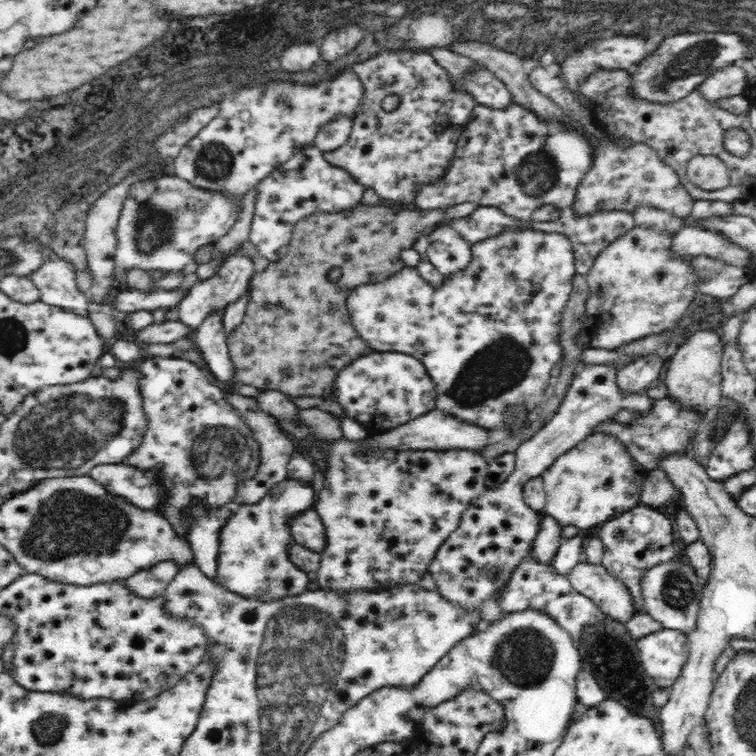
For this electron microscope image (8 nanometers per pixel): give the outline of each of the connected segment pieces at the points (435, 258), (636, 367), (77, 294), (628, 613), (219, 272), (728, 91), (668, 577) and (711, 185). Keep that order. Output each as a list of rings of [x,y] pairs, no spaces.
[[[450,224],[427,233],[428,248],[424,253],[441,275],[454,275],[468,266],[472,258],[472,244]]]
[[[654,353],[622,366],[617,370],[616,386],[624,394],[644,392],[649,386],[658,383],[665,360],[663,354]]]
[[[46,259],[29,274],[40,291],[39,300],[74,314],[87,315],[90,299],[76,284],[76,269],[69,261]]]
[[[582,561],[566,576],[576,592],[595,601],[605,616],[612,620],[628,622],[636,613],[632,610],[634,601],[628,588],[611,576],[602,563],[596,565]]]
[[[239,251],[229,254],[224,258],[221,266],[216,270],[216,274],[208,279],[198,281],[188,294],[182,298],[178,304],[178,319],[182,324],[189,326],[192,332],[186,337],[192,339],[193,332],[202,324],[202,321],[216,310],[225,310],[230,304],[234,304],[238,298],[248,292],[248,288],[252,276],[255,272],[252,268],[253,262],[249,255],[245,255]]]
[[[735,65],[726,66],[707,76],[697,88],[710,104],[720,106],[720,100],[744,93],[747,84],[745,70]]]
[[[677,557],[667,563],[660,563],[648,569],[642,576],[644,601],[643,613],[650,614],[663,628],[682,631],[687,634],[695,629],[702,598],[703,581],[695,574],[692,565],[684,564]]]
[[[694,156],[688,162],[686,175],[696,187],[708,192],[714,192],[729,185],[728,167],[717,156]]]

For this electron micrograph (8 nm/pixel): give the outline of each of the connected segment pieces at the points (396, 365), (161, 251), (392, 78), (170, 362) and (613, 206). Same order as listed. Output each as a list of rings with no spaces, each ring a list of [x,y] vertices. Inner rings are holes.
[[[374,351],[353,360],[335,380],[335,397],[347,417],[360,422],[370,433],[394,430],[436,409],[435,384],[423,361],[402,352]]]
[[[171,172],[156,180],[138,180],[130,187],[117,223],[114,276],[124,276],[132,267],[181,271],[195,260],[196,251],[228,234],[239,215],[232,195],[192,186]]]
[[[405,49],[402,50],[402,52],[394,52],[394,50],[390,50],[390,52],[380,52],[380,54],[372,56],[370,60],[360,62],[360,64],[354,64],[354,66],[349,66],[349,68],[352,69],[352,71],[358,75],[358,78],[363,81],[363,104],[360,108],[360,114],[353,118],[352,130],[346,144],[343,144],[336,150],[323,152],[323,157],[326,159],[326,162],[329,162],[332,166],[348,171],[358,183],[364,185],[364,188],[372,188],[380,198],[384,198],[384,200],[392,200],[394,202],[401,202],[402,204],[410,204],[410,202],[413,202],[415,198],[415,192],[419,191],[420,187],[423,187],[426,183],[434,183],[436,179],[442,179],[443,172],[447,171],[448,167],[451,167],[451,160],[454,156],[455,146],[457,144],[456,132],[463,129],[464,126],[468,124],[469,120],[472,120],[472,112],[477,106],[477,103],[469,93],[464,91],[464,89],[454,89],[454,84],[452,83],[452,79],[450,79],[450,75],[448,75],[446,69],[442,68],[440,64],[436,62],[435,57],[425,50]],[[391,94],[400,97],[400,104],[398,104],[396,110],[392,110],[393,112],[386,112],[381,104],[384,97]]]
[[[148,355],[140,364],[136,364],[138,389],[142,398],[143,409],[147,418],[147,429],[142,443],[123,463],[139,470],[157,472],[164,489],[167,502],[157,509],[158,513],[172,525],[176,535],[187,538],[187,517],[192,506],[202,504],[205,508],[234,506],[238,482],[250,480],[256,476],[260,466],[260,447],[254,441],[249,426],[237,415],[229,405],[228,392],[220,388],[220,384],[212,384],[200,371],[200,364],[192,360],[181,359],[180,356]]]
[[[596,137],[592,142],[592,149],[593,167],[585,174],[585,177],[577,186],[574,204],[572,204],[572,209],[578,215],[589,215],[598,211],[628,211],[632,213],[640,205],[670,211],[676,217],[681,218],[688,217],[688,214],[692,212],[692,206],[694,206],[696,200],[685,189],[676,171],[671,166],[668,166],[658,156],[658,153],[646,143],[635,143],[630,148],[622,148],[605,138]]]

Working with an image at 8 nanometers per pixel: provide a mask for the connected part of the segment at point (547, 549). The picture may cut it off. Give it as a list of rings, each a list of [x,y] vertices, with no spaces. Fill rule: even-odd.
[[[542,514],[539,534],[536,535],[532,552],[538,563],[550,565],[554,560],[554,556],[558,552],[558,546],[563,541],[561,532],[562,526],[560,523],[552,516]]]

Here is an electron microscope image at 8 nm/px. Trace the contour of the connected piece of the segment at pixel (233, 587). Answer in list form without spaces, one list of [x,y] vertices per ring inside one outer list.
[[[287,479],[276,483],[260,502],[235,506],[233,516],[220,528],[216,581],[230,592],[262,603],[306,592],[308,576],[290,559],[291,520],[315,505],[315,494],[312,484]]]

